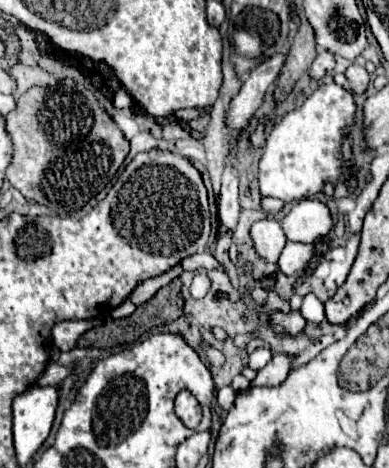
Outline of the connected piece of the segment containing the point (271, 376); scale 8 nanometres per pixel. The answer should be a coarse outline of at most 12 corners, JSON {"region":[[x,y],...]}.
{"region":[[276,354],[250,386],[280,386],[292,356]]}

